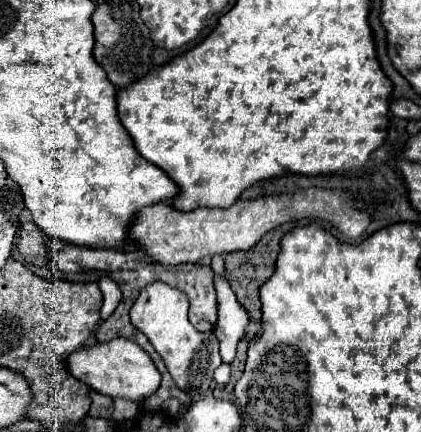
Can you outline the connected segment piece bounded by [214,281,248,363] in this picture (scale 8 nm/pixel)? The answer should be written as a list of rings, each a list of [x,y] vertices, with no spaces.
[[[226,281],[216,283],[216,299],[218,299],[218,329],[216,337],[220,341],[220,355],[224,363],[232,363],[236,355],[236,345],[242,339],[242,333],[248,325],[248,315],[240,311],[240,303],[236,303],[232,289]]]

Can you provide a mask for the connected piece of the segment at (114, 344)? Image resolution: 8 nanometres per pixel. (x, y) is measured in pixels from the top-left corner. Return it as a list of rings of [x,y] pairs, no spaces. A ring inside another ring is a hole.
[[[112,339],[108,343],[96,343],[92,347],[80,347],[74,355],[68,355],[66,365],[72,377],[112,399],[124,397],[130,401],[142,401],[154,395],[156,387],[160,385],[160,373],[156,371],[150,355],[130,339]]]

